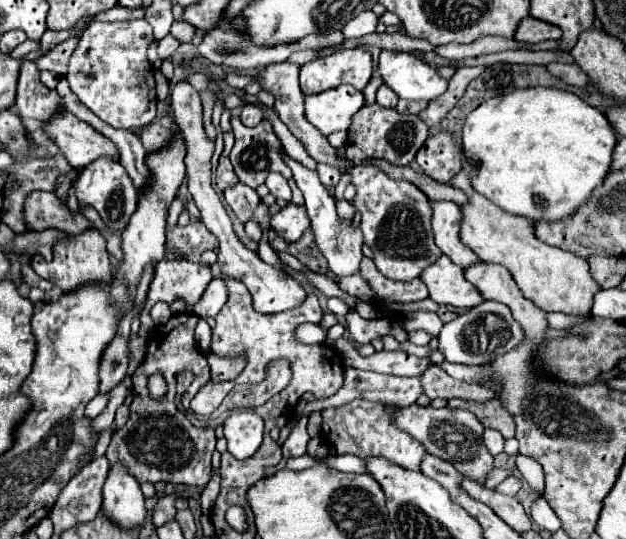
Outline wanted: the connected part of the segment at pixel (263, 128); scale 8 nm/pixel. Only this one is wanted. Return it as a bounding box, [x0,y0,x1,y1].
[230,118,292,188]

